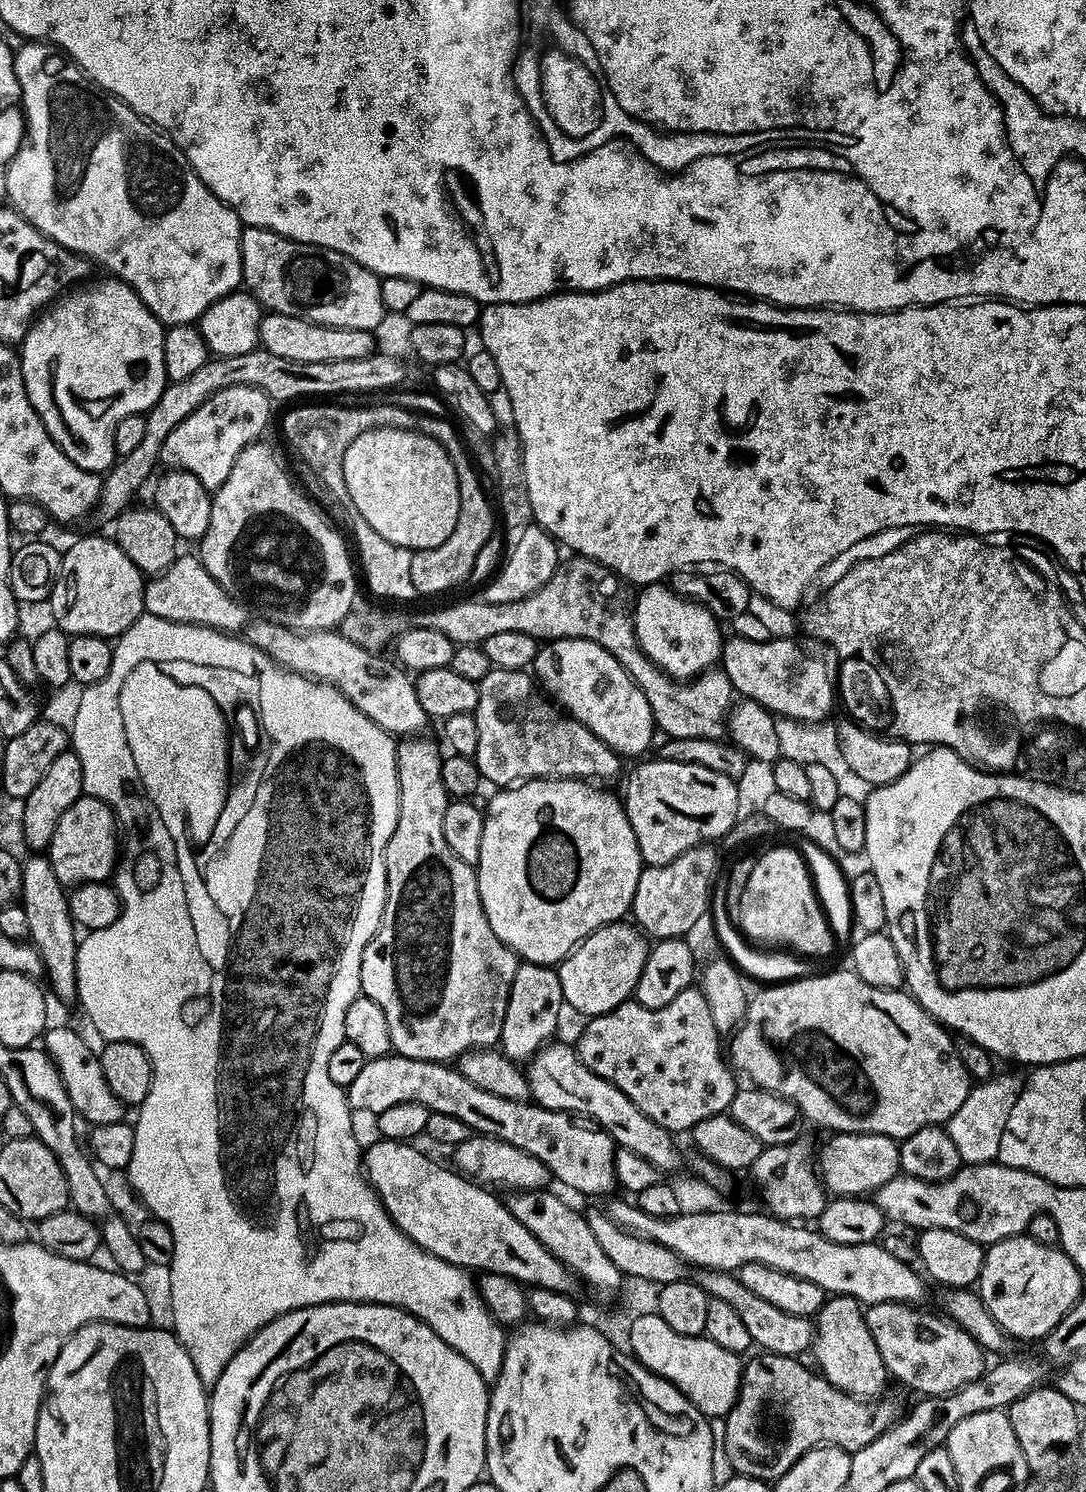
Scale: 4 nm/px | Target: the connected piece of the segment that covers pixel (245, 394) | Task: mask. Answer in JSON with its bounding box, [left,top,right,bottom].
[162,384,274,489]

